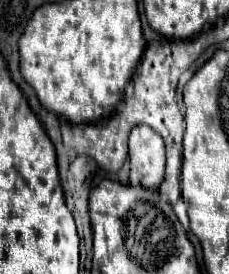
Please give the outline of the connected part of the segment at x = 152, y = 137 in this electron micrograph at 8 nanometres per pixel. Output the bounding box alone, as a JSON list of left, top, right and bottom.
[130,126,164,190]

